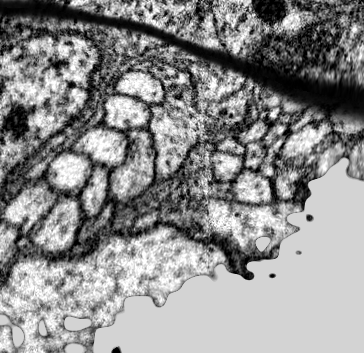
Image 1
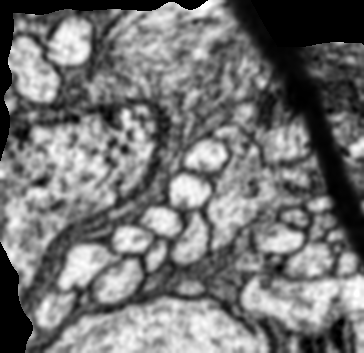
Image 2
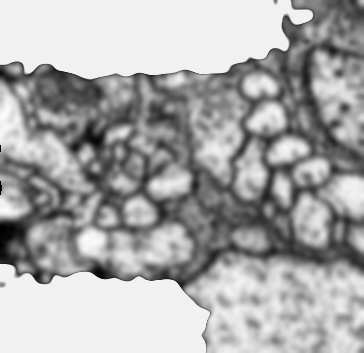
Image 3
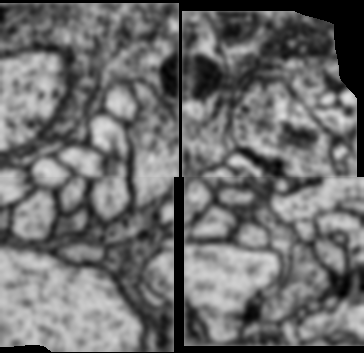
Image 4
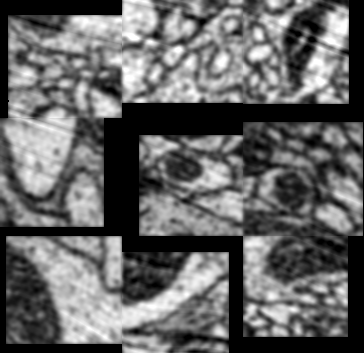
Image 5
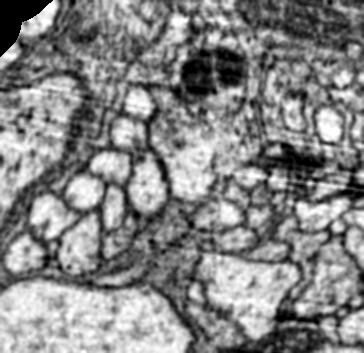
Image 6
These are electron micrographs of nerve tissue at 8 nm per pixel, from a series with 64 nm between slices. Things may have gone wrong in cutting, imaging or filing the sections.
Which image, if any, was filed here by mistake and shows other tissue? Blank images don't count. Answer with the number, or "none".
5

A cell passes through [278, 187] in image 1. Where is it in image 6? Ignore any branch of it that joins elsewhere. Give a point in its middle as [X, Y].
[271, 251]

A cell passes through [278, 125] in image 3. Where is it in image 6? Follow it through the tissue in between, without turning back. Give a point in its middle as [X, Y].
[127, 135]

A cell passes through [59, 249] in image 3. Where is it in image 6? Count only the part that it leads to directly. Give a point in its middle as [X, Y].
[336, 281]

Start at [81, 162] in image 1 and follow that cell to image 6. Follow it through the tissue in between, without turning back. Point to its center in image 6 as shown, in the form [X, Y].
[81, 191]

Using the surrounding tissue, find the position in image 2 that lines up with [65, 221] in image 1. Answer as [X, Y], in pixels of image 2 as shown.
[125, 283]

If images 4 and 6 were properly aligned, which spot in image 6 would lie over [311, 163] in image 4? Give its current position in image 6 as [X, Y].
[337, 151]

